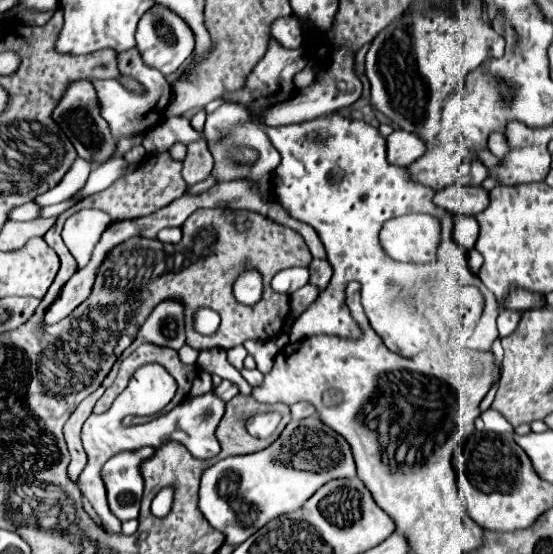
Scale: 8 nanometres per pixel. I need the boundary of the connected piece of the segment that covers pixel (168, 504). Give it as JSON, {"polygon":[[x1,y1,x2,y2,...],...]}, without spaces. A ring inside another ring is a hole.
{"polygon":[[162,489,162,491,156,495,156,517,166,515,170,509,172,509,172,495,166,497,166,493,164,493,164,489]]}

